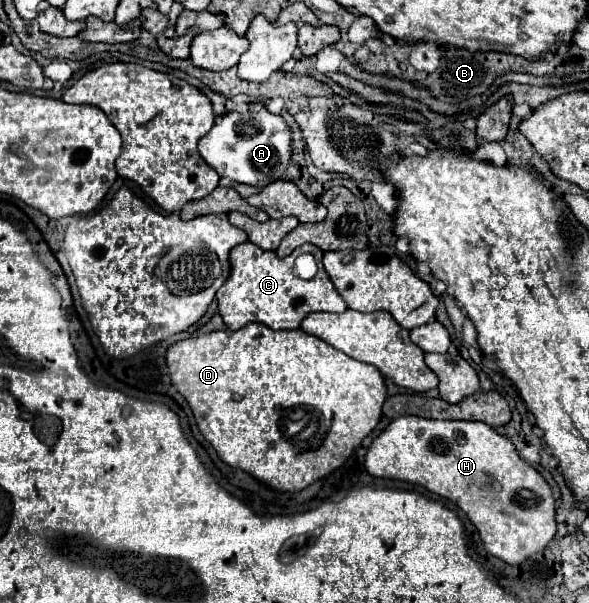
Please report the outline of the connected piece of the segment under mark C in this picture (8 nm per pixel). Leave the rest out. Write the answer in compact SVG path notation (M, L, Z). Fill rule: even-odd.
M245 241L231 249L231 273L227 281L217 291L219 315L231 331L245 327L251 321L265 323L271 329L297 329L307 313L313 311L347 311L345 299L339 295L335 285L331 283L327 271L323 269L323 251L311 243L297 247L289 257L279 259L275 251L263 251L255 243ZM311 253L317 261L317 275L313 279L301 279L293 273L293 263L299 255Z

